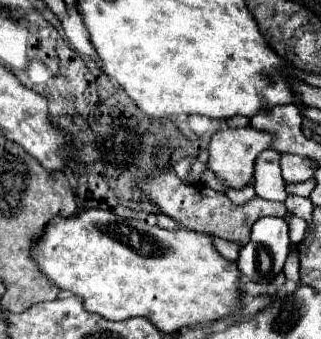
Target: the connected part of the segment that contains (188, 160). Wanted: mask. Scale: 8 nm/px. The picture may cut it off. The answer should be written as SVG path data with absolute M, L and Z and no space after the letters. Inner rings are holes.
M185 157L179 160L174 166L173 169L177 176L184 182L187 181L188 173L190 172L190 167L194 163L195 159L192 157Z

